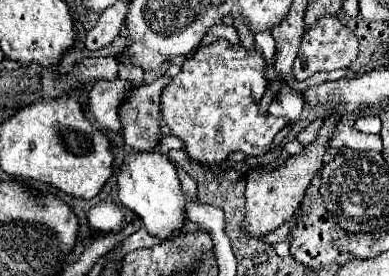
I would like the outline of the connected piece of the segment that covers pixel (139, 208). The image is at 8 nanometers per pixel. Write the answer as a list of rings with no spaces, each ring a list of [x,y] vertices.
[[[127,152],[117,182],[119,182],[121,202],[141,218],[149,234],[157,236],[159,240],[173,240],[175,234],[183,230],[187,222],[185,206],[189,198],[183,192],[179,178],[177,178],[177,170],[169,162],[167,156],[163,156],[161,152],[159,154]]]

